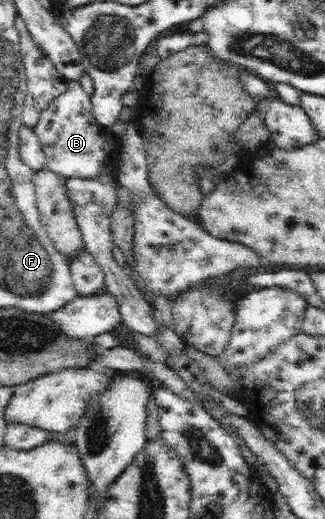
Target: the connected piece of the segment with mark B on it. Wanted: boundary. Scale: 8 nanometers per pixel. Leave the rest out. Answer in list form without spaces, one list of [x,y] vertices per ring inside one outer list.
[[[78,80],[66,81],[66,91],[56,98],[54,101],[41,113],[38,125],[34,126],[35,133],[42,144],[42,151],[45,155],[45,168],[52,172],[61,174],[65,178],[102,178],[106,168],[113,169],[116,162],[116,146],[109,146],[106,136],[108,132],[104,130],[104,125],[98,124],[93,116],[91,106],[91,96],[86,94]]]

